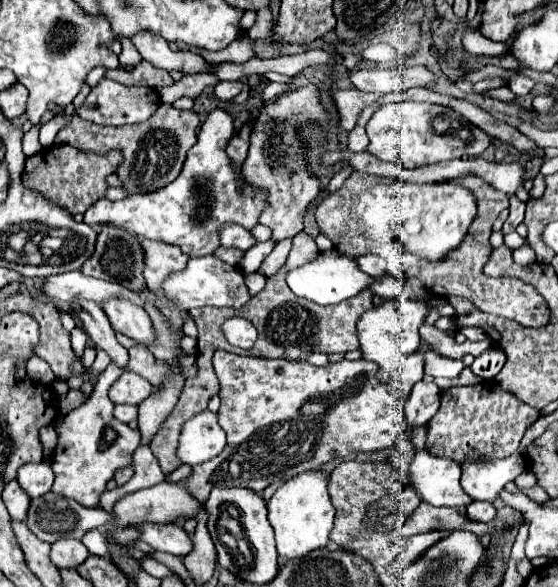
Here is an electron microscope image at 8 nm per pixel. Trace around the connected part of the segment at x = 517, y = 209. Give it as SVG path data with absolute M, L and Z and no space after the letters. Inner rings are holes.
M510 195L510 215L502 227L502 233L510 233L518 227L518 223L524 221L524 211L526 211L526 203L522 203L516 195Z

